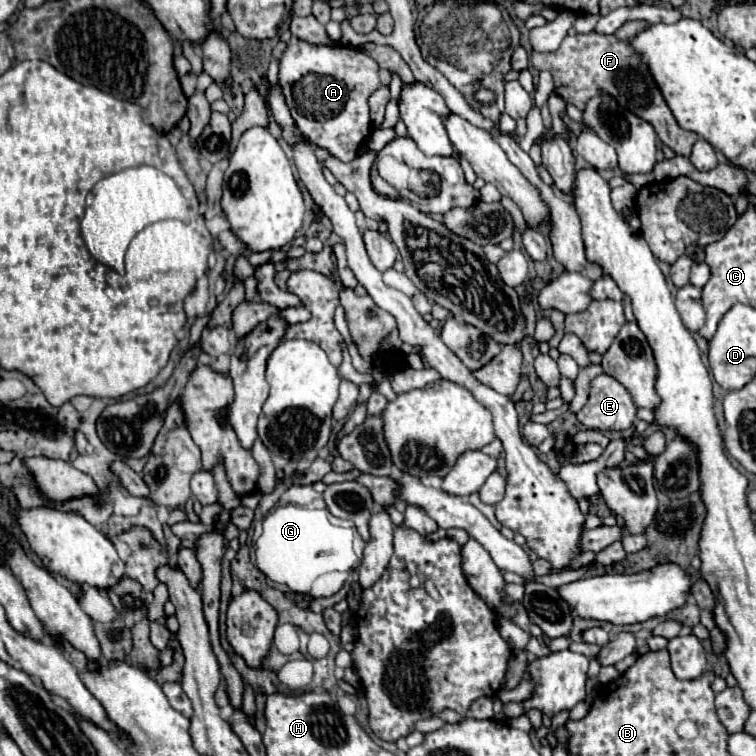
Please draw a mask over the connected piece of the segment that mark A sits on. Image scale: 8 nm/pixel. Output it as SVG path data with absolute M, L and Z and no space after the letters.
M291 40L279 62L279 84L297 128L309 142L331 152L337 160L351 162L373 130L367 100L381 88L379 64L355 48L315 46L305 40Z

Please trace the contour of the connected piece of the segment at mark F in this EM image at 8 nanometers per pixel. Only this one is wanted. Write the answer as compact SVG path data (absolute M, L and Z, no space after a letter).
M595 30L587 34L575 34L575 36L567 36L561 42L559 50L555 52L549 52L549 54L533 52L531 60L537 70L549 70L553 74L555 94L561 96L567 104L573 104L579 110L583 110L587 106L587 100L591 100L591 96L605 92L611 98L615 98L623 108L637 114L641 120L647 120L655 128L659 140L665 146L669 146L675 154L681 154L681 156L691 154L691 148L699 136L695 132L679 128L647 64L633 50L629 38L619 40L615 34L603 36Z

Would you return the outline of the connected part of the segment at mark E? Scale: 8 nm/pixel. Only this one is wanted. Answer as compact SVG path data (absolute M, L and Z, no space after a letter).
M599 374L593 378L589 398L579 410L577 420L591 430L627 430L635 422L635 404L625 386L613 376Z

